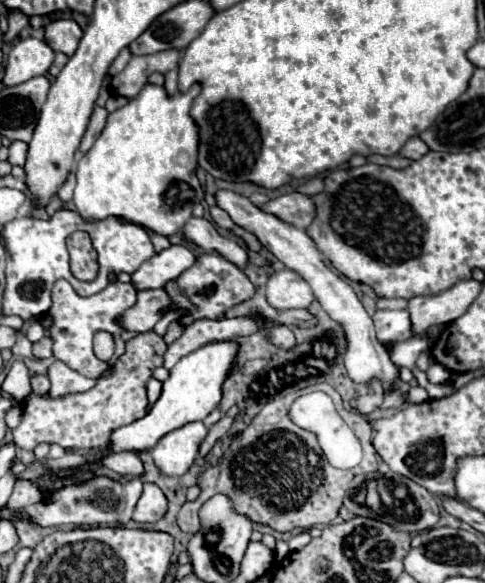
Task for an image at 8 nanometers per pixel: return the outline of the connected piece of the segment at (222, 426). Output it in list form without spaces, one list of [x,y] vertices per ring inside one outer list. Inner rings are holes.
[[[225,414],[215,426],[209,428],[209,434],[207,434],[207,438],[205,438],[205,442],[201,444],[201,450],[199,450],[199,454],[201,454],[203,458],[211,452],[211,448],[215,446],[215,442],[217,442],[219,438],[223,438],[223,436],[229,432],[231,424],[233,424],[233,414]]]

